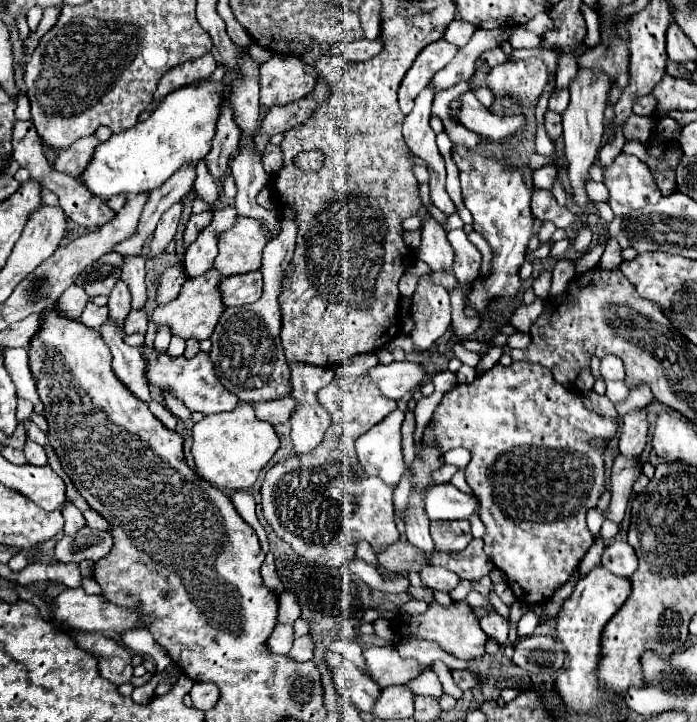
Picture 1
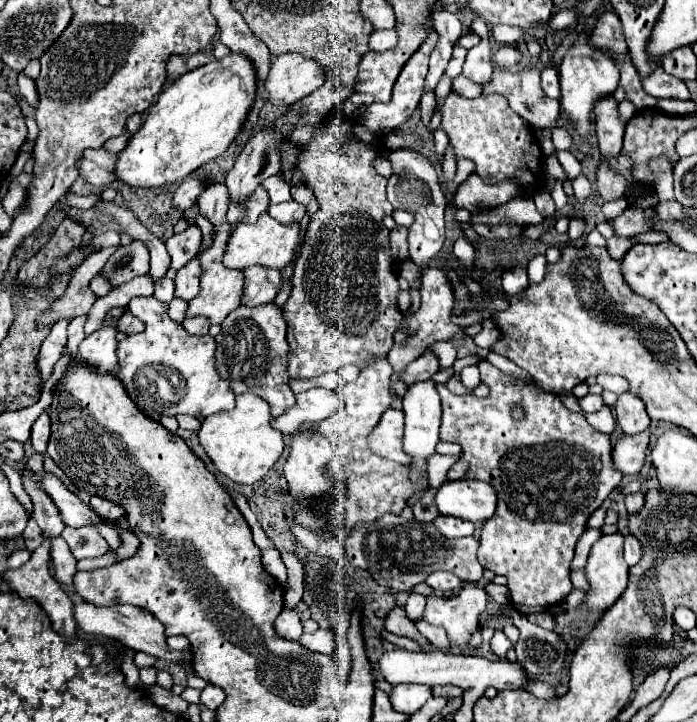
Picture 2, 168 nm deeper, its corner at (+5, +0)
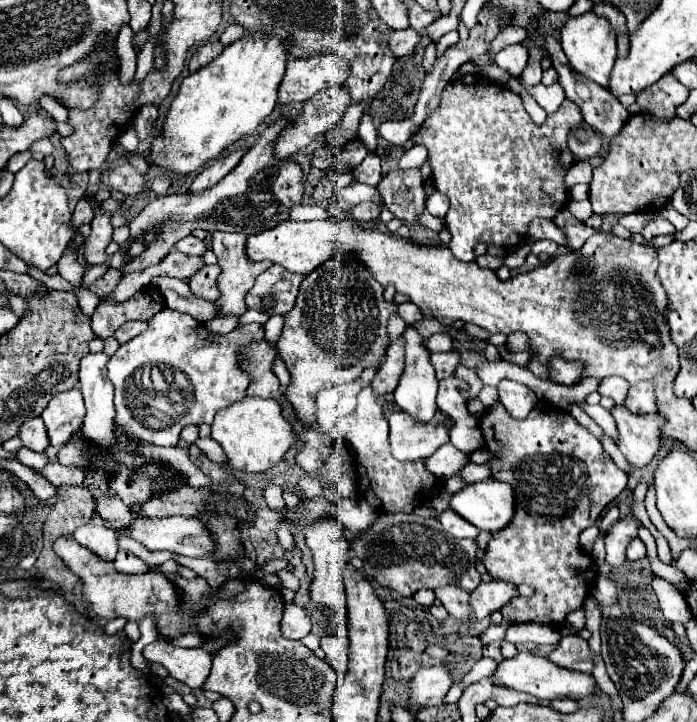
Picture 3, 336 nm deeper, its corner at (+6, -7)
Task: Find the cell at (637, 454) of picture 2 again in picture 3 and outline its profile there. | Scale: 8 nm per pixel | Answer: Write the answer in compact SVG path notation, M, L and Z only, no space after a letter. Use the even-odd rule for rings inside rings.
M614 406L612 416L618 426L618 448L634 470L644 468L660 446L660 416L636 418L622 406Z

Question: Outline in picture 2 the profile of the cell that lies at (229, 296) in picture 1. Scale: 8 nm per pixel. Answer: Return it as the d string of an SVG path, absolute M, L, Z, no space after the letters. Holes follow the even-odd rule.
M247 267L245 269L245 289L243 305L259 307L273 301L283 285L283 275L279 269L271 267Z

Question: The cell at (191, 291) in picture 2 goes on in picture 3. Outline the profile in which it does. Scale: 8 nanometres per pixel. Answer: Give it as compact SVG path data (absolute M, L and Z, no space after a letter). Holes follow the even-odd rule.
M204 266L192 278L188 278L190 292L202 300L216 300L218 298L218 290L216 290L218 274L220 274L218 266Z

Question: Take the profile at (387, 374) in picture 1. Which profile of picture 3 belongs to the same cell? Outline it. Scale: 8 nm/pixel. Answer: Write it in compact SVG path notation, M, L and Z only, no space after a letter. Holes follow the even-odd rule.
M452 350L448 354L436 352L436 354L430 354L430 364L436 370L436 378L444 380L444 378L450 378L454 374L456 366L460 364L460 354L456 350Z

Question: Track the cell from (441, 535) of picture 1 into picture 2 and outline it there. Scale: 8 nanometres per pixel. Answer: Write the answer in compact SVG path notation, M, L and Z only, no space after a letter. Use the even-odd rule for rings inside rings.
M439 515L439 519L435 519L433 523L445 537L467 537L467 535L473 535L475 531L475 525L471 521L457 519L457 517Z

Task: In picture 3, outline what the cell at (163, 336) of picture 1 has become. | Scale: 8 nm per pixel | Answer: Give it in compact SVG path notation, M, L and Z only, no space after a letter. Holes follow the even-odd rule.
M188 236L184 240L180 240L176 246L174 246L178 252L186 254L186 256L200 256L206 252L206 244L194 236Z

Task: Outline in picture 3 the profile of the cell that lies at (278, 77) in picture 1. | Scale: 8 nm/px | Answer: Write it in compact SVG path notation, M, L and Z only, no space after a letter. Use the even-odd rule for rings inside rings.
M334 54L288 60L286 74L278 88L278 102L302 104L316 92L342 84L346 78L348 64Z

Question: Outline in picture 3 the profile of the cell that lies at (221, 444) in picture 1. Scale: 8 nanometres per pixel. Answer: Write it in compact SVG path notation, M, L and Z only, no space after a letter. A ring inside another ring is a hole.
M250 396L216 412L210 438L224 448L226 464L232 470L242 470L246 474L262 474L274 468L294 444L290 424L282 418L280 404L276 400Z

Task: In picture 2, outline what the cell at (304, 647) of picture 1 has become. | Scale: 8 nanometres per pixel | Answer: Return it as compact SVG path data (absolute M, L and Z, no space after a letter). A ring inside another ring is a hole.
M317 629L315 633L309 633L309 635L303 633L299 641L303 647L317 651L317 653L325 653L325 655L331 655L333 647L335 647L335 637L327 629Z

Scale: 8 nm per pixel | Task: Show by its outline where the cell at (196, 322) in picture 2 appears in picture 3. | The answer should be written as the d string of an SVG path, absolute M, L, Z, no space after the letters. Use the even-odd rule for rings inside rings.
M212 318L204 324L210 334L228 334L238 326L238 318Z

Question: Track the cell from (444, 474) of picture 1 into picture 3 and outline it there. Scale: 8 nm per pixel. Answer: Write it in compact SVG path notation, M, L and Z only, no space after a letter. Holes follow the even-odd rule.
M468 462L468 464L460 470L460 478L462 478L464 484L472 484L472 482L488 480L488 478L490 478L488 464L474 464L474 462Z

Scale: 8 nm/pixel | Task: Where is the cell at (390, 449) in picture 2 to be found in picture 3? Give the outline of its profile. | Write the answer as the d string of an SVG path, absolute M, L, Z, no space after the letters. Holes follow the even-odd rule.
M404 412L390 414L390 450L400 462L424 460L432 456L442 444L446 444L448 432L444 428L444 412L436 412L436 420L428 426L416 426Z

